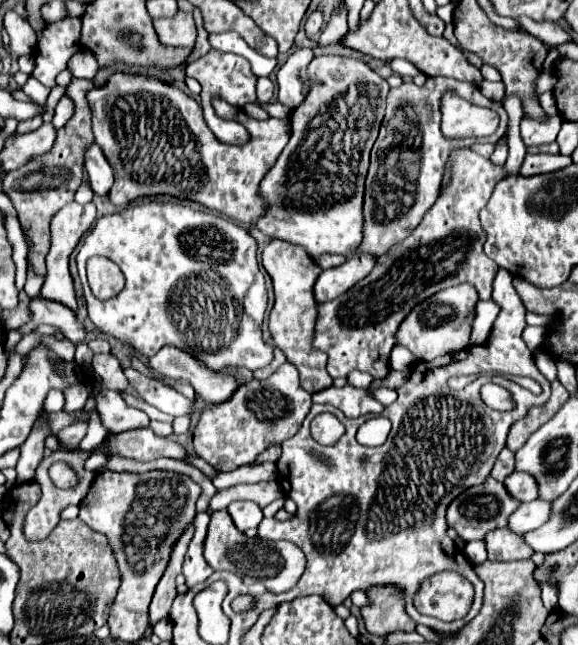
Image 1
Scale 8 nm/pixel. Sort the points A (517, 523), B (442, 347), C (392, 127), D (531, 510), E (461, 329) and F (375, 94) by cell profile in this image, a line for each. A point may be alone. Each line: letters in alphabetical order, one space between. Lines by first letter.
A D
B E
C
F

